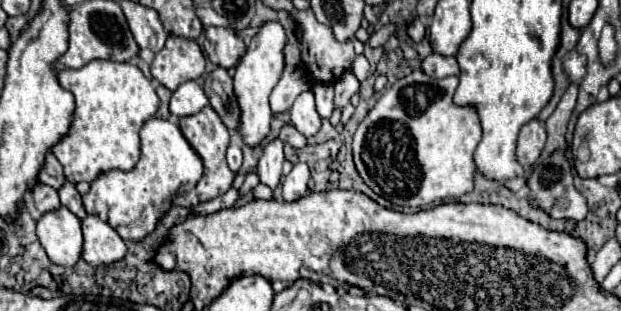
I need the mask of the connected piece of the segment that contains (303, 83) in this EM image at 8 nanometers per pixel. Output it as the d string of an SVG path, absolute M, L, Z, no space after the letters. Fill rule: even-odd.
M285 66L283 76L281 76L279 84L273 88L271 98L269 98L271 112L275 116L289 112L291 106L293 106L293 100L301 92L305 92L309 88L311 88L311 84L305 80L305 72L303 70L299 70L297 66Z

